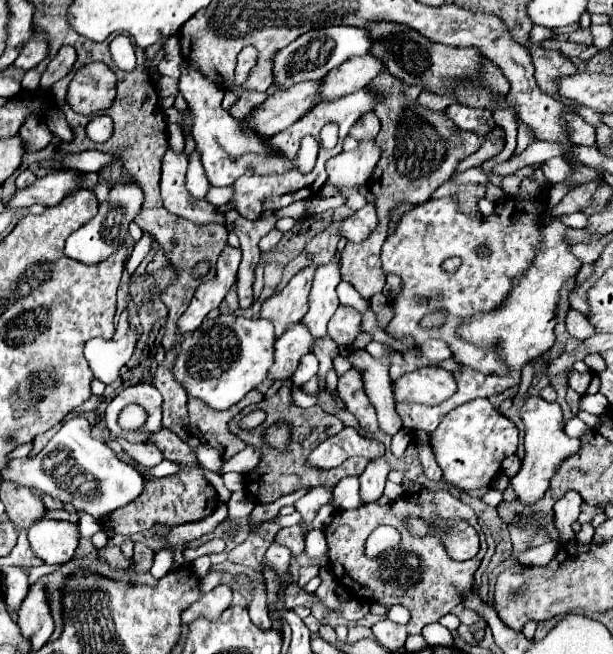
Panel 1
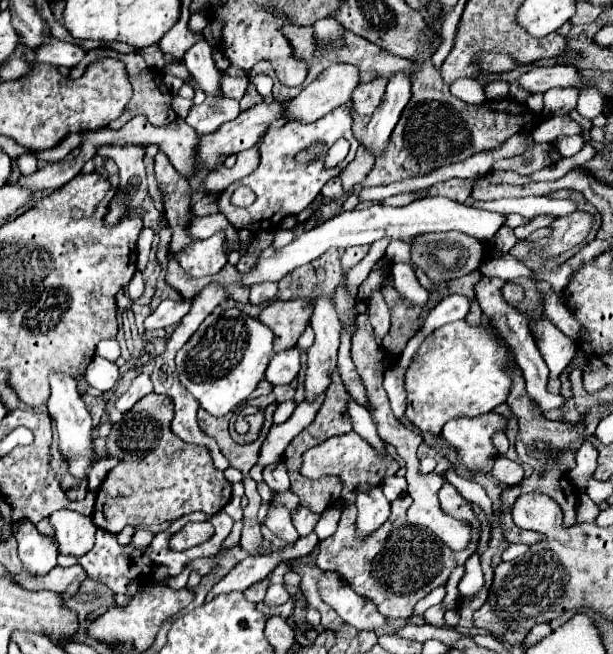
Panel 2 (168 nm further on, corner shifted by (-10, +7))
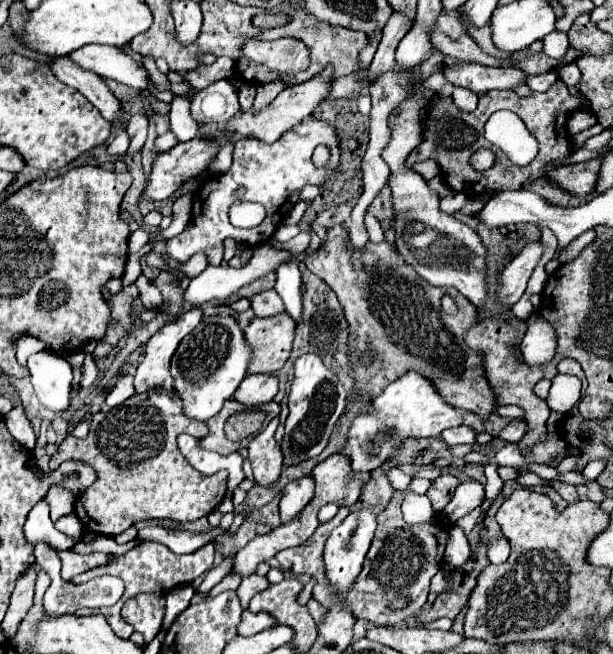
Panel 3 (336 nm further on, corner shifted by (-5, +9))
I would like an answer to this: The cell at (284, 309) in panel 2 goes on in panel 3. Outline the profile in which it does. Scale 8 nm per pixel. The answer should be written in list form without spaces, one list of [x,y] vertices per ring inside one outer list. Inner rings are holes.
[[[285,311],[277,317],[255,317],[243,329],[253,349],[249,373],[279,371],[291,355],[295,327],[295,321]]]

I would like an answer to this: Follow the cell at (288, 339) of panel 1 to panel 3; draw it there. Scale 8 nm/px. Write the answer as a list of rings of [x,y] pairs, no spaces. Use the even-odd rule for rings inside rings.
[[[259,373],[247,375],[245,381],[239,385],[233,399],[241,401],[245,407],[257,407],[261,403],[271,401],[277,395],[279,377],[273,373]]]

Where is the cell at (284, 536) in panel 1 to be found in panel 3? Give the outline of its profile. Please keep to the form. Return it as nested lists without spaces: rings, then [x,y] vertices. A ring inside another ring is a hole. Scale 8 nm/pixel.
[[[301,477],[289,483],[281,493],[281,503],[279,503],[281,521],[283,523],[293,521],[293,517],[297,517],[301,509],[305,509],[305,505],[313,499],[313,493],[315,493],[315,487],[311,477]]]

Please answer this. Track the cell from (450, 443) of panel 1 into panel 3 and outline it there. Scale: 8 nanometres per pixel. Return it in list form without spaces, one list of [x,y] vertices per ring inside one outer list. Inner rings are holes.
[[[461,425],[461,427],[451,427],[451,429],[445,429],[441,431],[441,439],[447,443],[447,445],[459,445],[459,443],[475,443],[475,437],[477,437],[477,431],[473,427],[467,427],[467,425]]]

